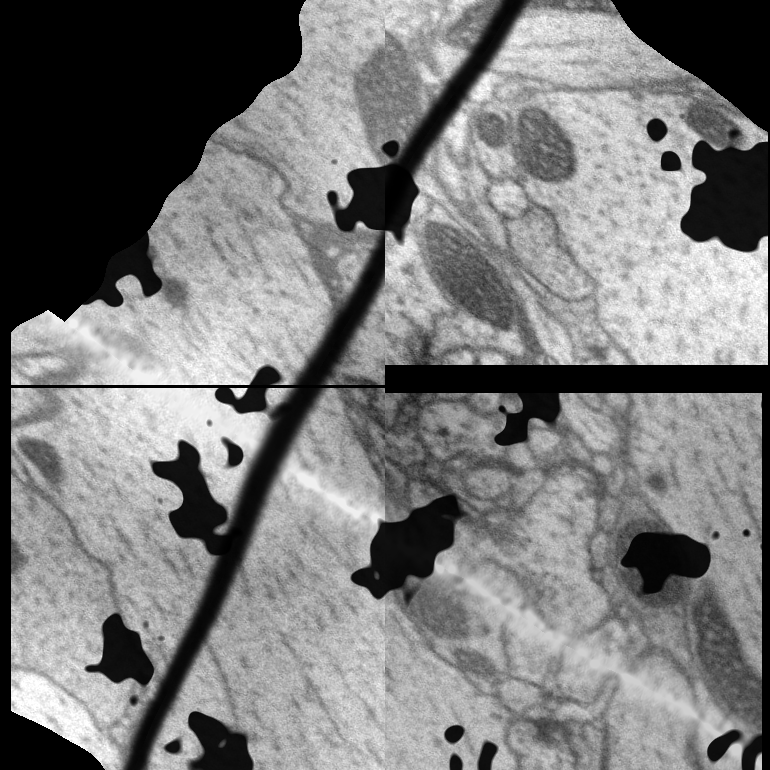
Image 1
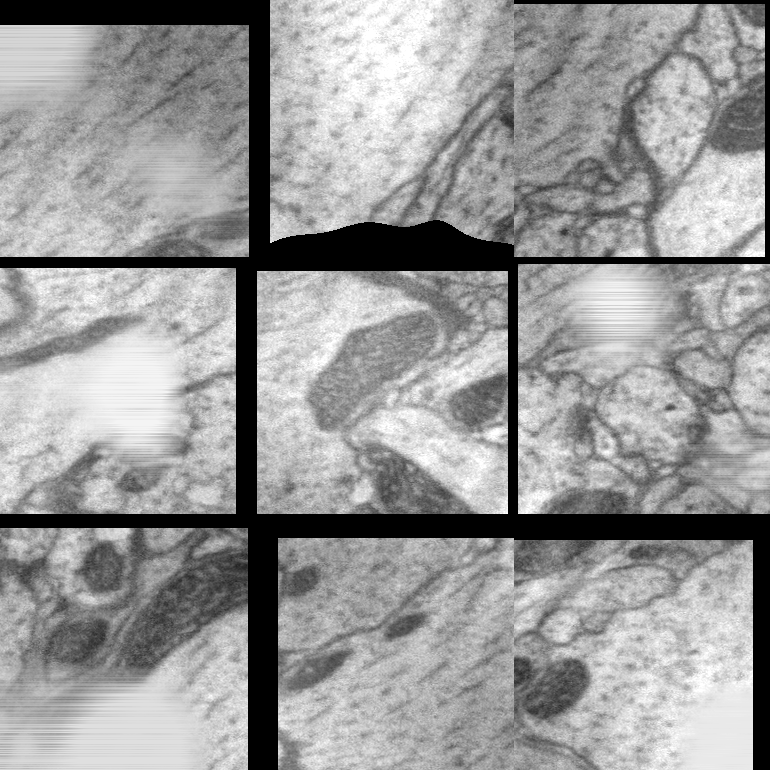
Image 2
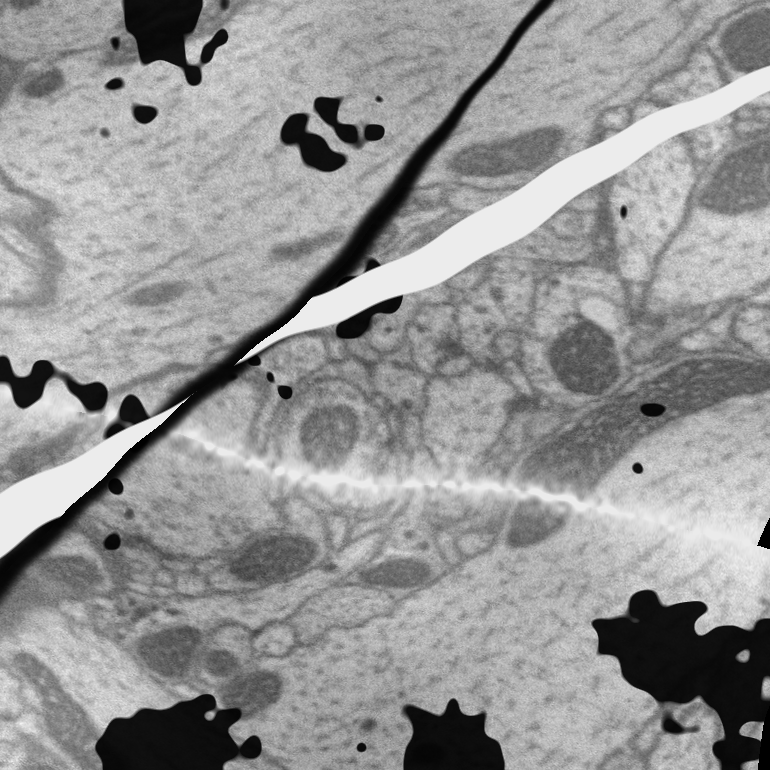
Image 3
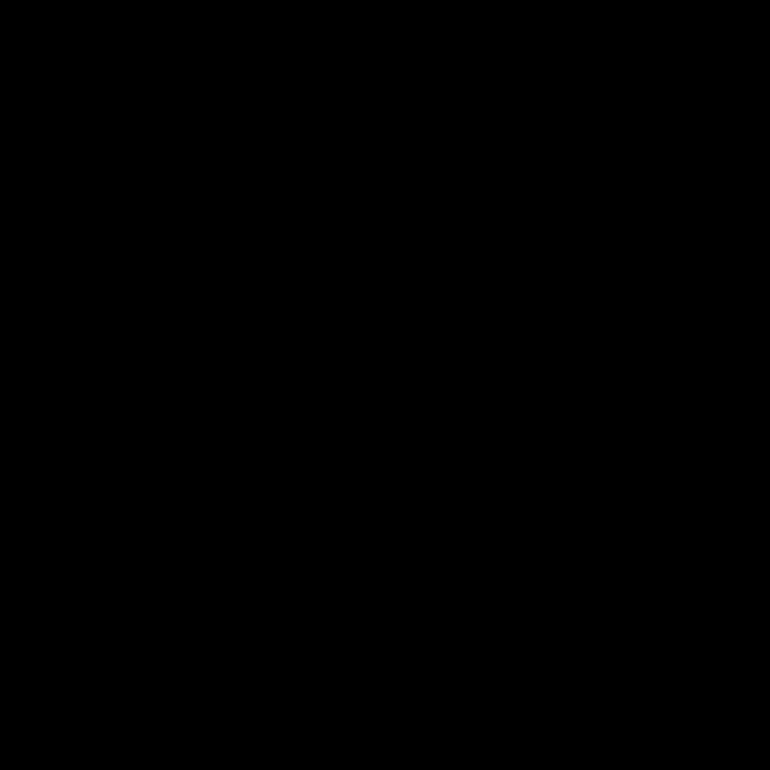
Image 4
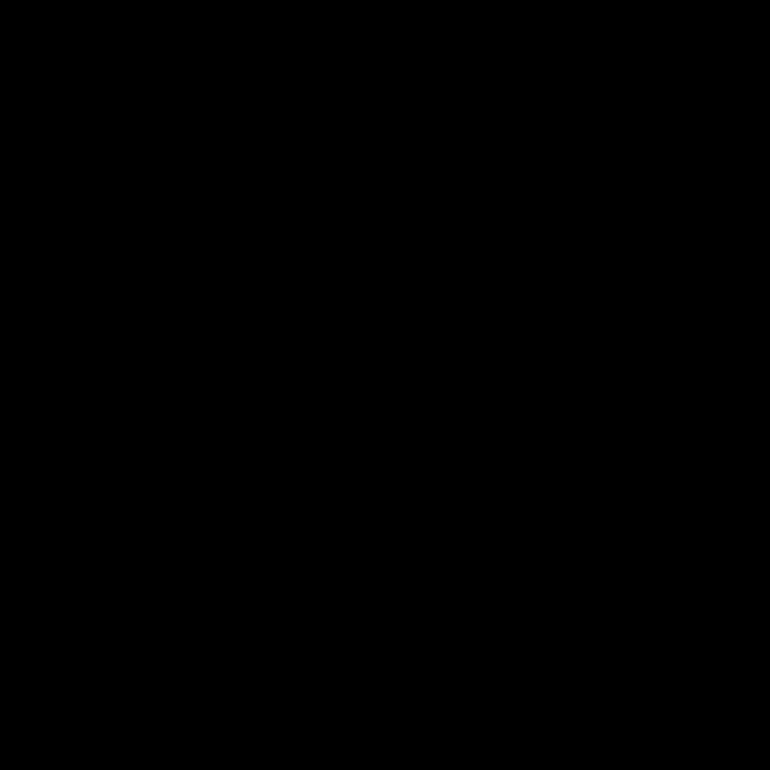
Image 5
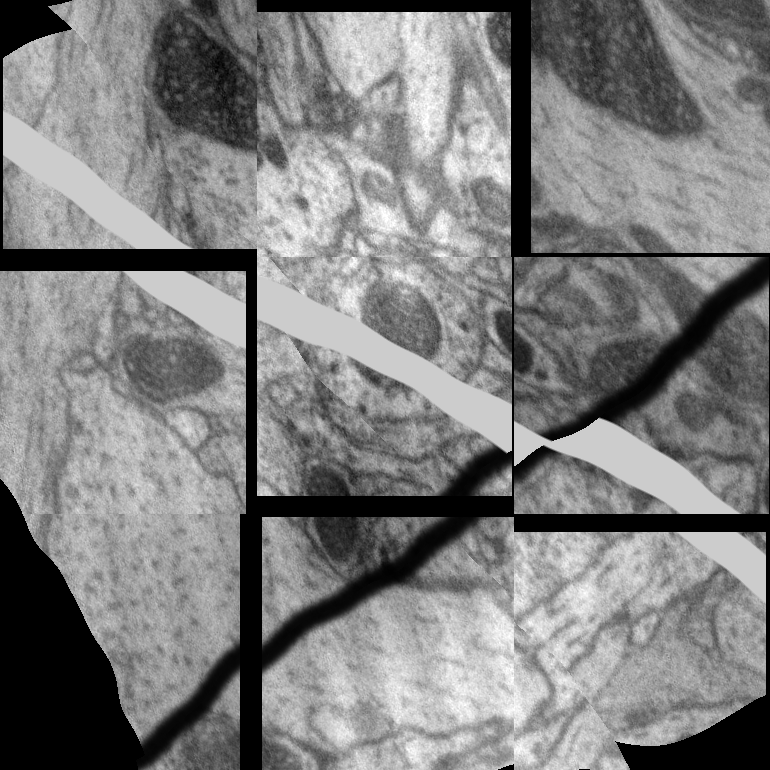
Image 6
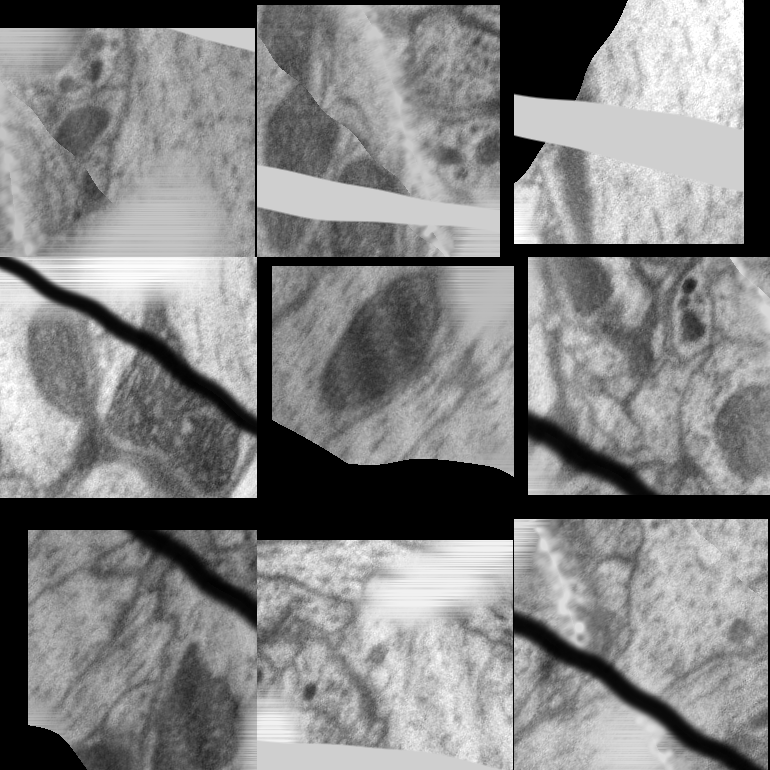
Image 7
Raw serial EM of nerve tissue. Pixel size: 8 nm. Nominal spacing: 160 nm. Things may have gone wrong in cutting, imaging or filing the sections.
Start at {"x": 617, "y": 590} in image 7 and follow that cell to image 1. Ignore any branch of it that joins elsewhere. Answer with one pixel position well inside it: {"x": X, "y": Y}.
{"x": 509, "y": 199}

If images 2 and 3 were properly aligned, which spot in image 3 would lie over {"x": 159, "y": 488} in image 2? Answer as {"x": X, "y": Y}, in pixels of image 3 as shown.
{"x": 138, "y": 479}

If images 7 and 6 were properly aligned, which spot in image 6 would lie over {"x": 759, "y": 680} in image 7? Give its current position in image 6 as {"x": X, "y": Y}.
{"x": 7, "y": 455}

